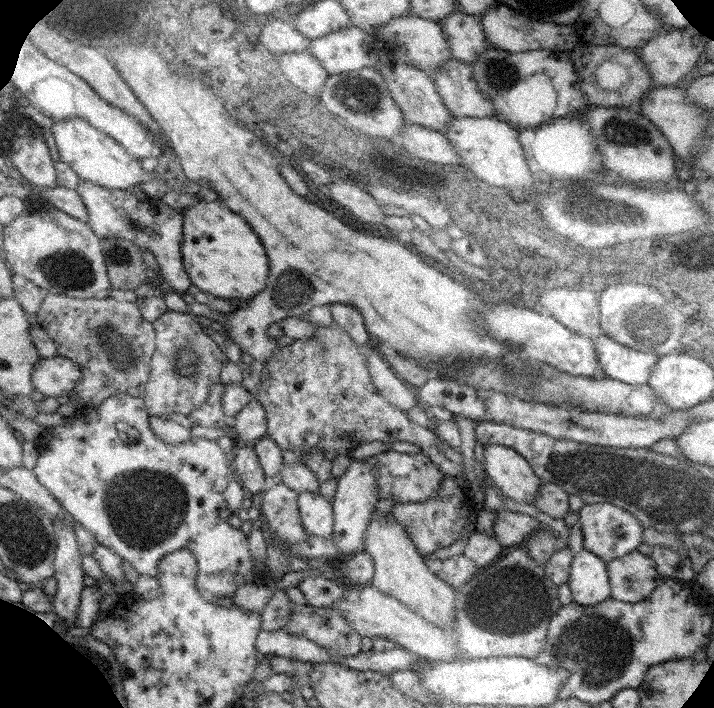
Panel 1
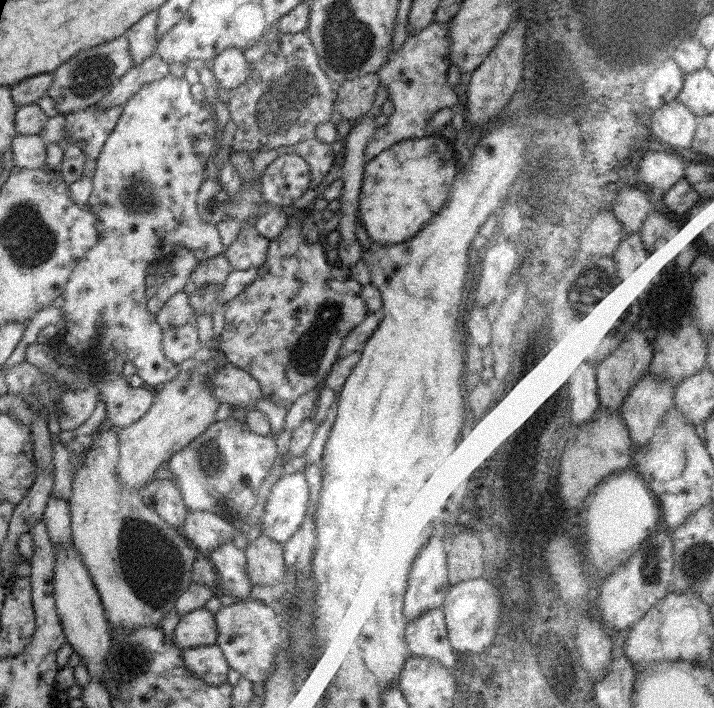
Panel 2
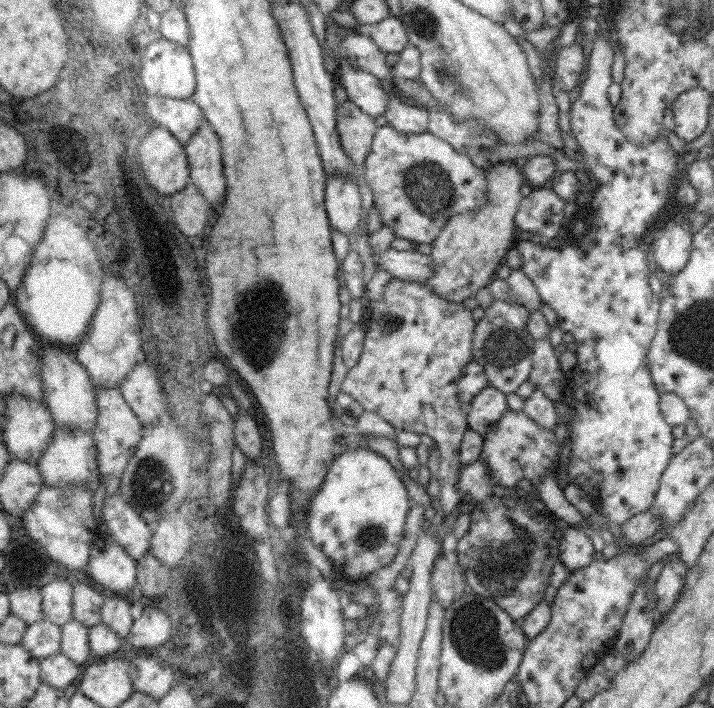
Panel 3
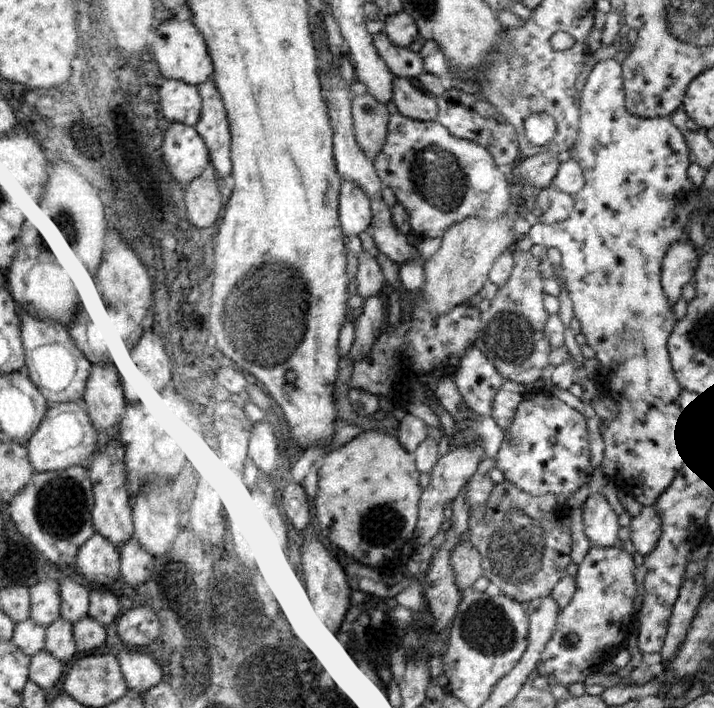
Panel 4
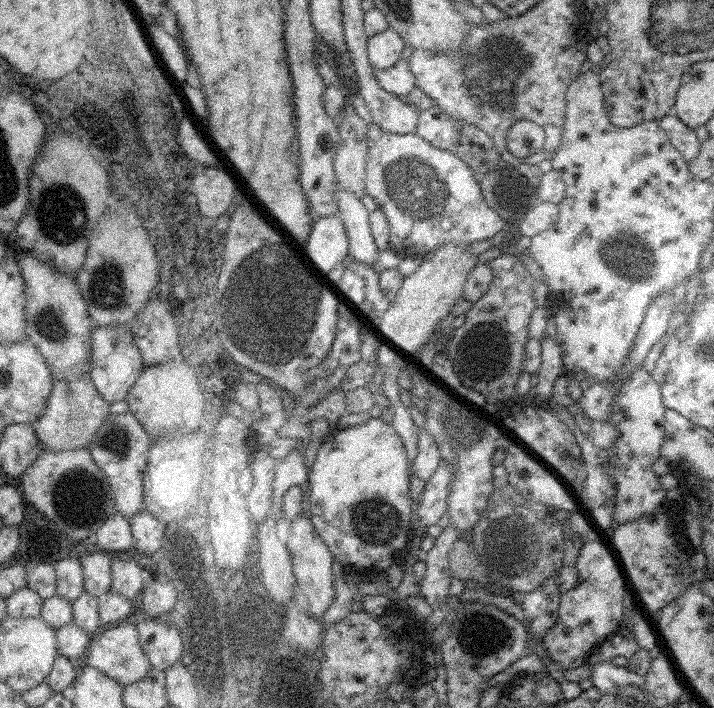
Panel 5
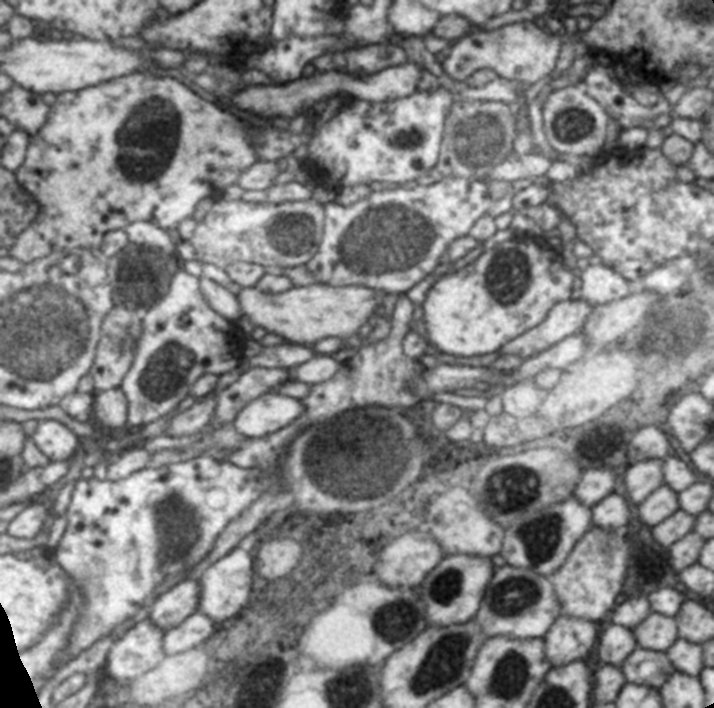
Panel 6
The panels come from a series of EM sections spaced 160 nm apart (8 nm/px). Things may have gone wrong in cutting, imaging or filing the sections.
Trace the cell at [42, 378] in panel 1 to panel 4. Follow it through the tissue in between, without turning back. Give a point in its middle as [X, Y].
[600, 524]

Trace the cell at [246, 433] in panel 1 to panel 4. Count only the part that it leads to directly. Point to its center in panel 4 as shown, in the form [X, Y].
[506, 404]

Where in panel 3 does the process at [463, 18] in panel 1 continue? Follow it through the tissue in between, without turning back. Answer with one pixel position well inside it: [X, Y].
[29, 429]

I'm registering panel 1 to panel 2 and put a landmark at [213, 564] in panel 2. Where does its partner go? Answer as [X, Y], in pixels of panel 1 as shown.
[530, 543]

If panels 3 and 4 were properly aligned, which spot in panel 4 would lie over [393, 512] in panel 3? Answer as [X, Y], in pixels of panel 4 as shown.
[406, 504]

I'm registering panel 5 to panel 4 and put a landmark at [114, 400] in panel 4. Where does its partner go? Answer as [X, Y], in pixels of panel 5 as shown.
[125, 391]

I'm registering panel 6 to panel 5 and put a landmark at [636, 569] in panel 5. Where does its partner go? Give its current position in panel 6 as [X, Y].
[425, 4]

